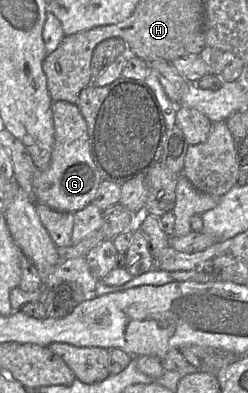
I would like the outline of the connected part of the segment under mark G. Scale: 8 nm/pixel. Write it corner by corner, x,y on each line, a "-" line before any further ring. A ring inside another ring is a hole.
54,101
51,104
54,144
49,166
35,171
32,188
35,203
62,212
76,212
90,204
102,181
90,150
87,124
76,104

